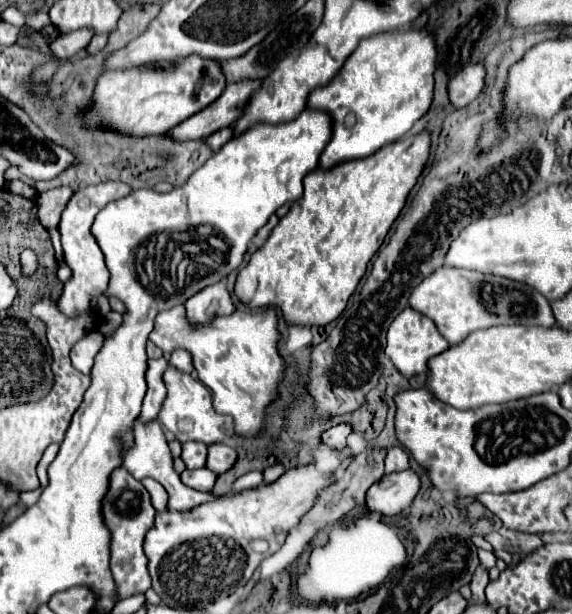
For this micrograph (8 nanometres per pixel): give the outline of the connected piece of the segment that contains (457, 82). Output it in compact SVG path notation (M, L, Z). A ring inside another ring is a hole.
M481 63L465 67L463 73L455 75L449 81L449 87L447 87L449 103L453 107L465 107L467 103L471 103L483 87L483 77L485 77L485 69Z

